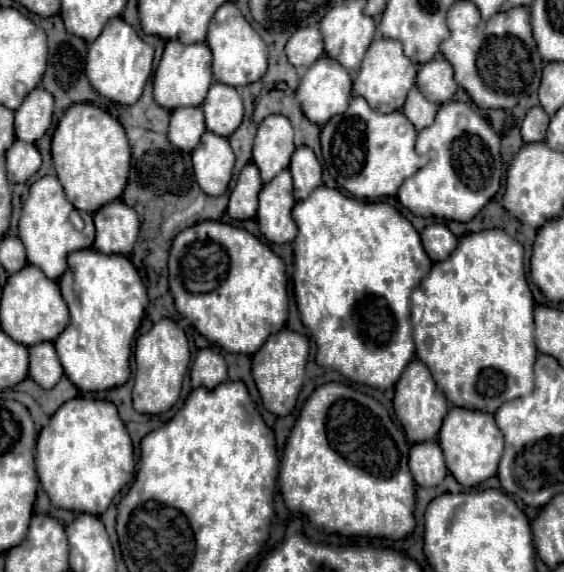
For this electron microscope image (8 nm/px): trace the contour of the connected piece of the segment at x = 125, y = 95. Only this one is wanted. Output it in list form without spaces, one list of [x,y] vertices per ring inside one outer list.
[[[112,18],[104,32],[88,46],[86,56],[86,76],[96,92],[102,96],[118,102],[118,104],[136,104],[142,96],[144,84],[152,72],[152,60],[154,60],[154,48],[146,44],[136,30],[126,24],[122,18]]]

